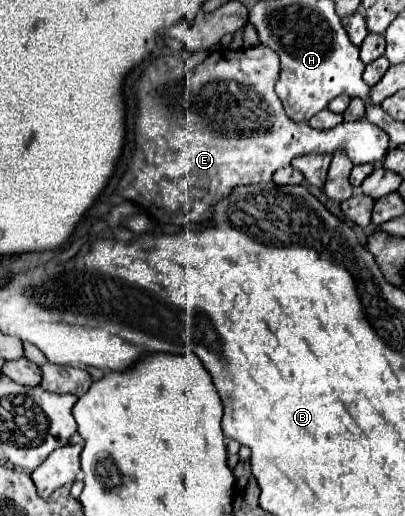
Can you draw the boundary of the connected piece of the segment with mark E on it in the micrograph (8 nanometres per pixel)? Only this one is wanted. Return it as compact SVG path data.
M259 44L259 46L251 46L251 48L241 48L241 50L215 50L211 52L205 62L197 64L193 70L185 70L183 66L183 60L177 60L173 56L163 56L163 58L153 58L145 70L139 74L139 78L135 80L133 88L135 88L135 128L133 128L133 138L135 138L135 148L131 152L131 162L127 164L127 170L125 174L121 176L119 184L117 184L117 194L121 194L123 198L143 206L145 210L153 212L153 220L157 224L167 224L167 226L183 226L187 222L191 224L201 224L201 222L209 222L211 216L213 216L213 204L217 202L217 198L225 198L235 186L241 186L241 184L259 184L261 180L263 182L269 182L273 172L277 168L283 168L283 166L289 166L291 160L295 156L303 156L303 154L333 154L335 150L345 150L349 160L353 164L381 164L387 150L389 150L389 136L375 124L371 124L369 120L363 120L363 122L341 122L339 126L331 128L331 130L315 130L311 126L307 126L307 122L293 122L287 114L285 114L285 108L279 100L279 96L275 94L275 82L279 78L279 56L269 50L267 46Z

